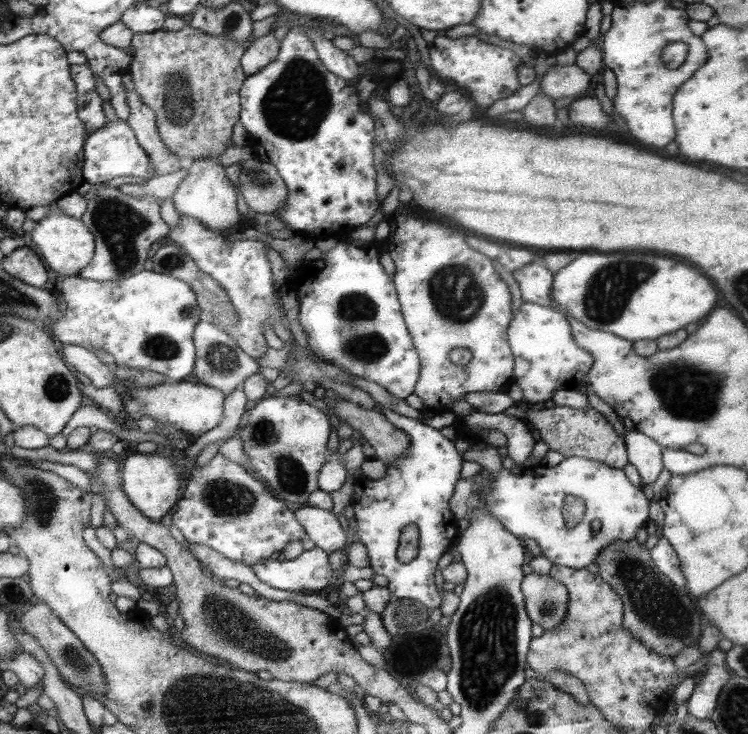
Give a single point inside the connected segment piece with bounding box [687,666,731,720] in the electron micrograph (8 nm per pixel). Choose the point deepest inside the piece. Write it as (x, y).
(702, 703)

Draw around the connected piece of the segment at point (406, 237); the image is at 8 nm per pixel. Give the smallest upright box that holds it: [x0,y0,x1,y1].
[383,212,515,412]

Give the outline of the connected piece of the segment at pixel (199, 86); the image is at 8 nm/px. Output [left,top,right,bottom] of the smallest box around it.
[131,24,249,162]

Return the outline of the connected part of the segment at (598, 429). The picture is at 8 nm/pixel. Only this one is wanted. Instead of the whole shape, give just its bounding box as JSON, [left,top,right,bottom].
[527,406,629,468]

